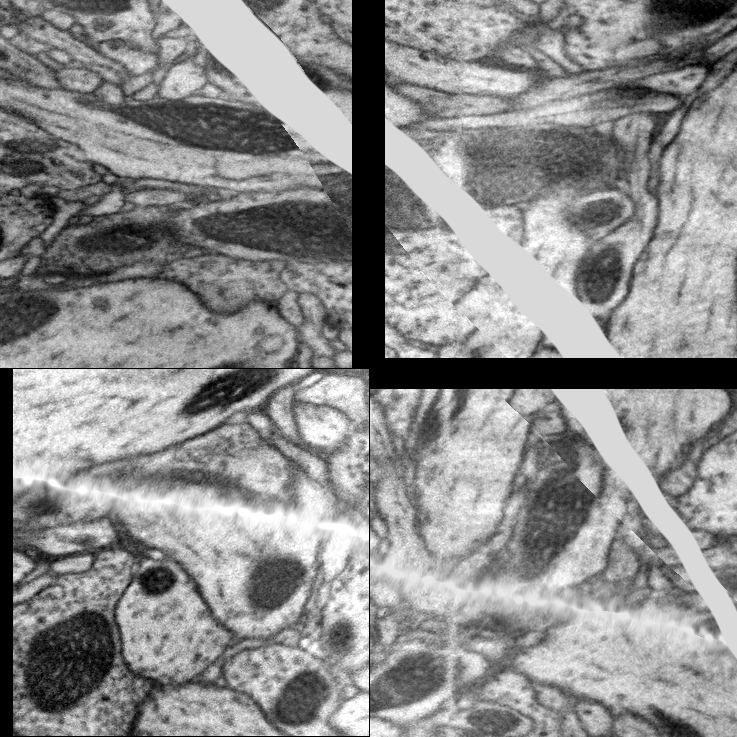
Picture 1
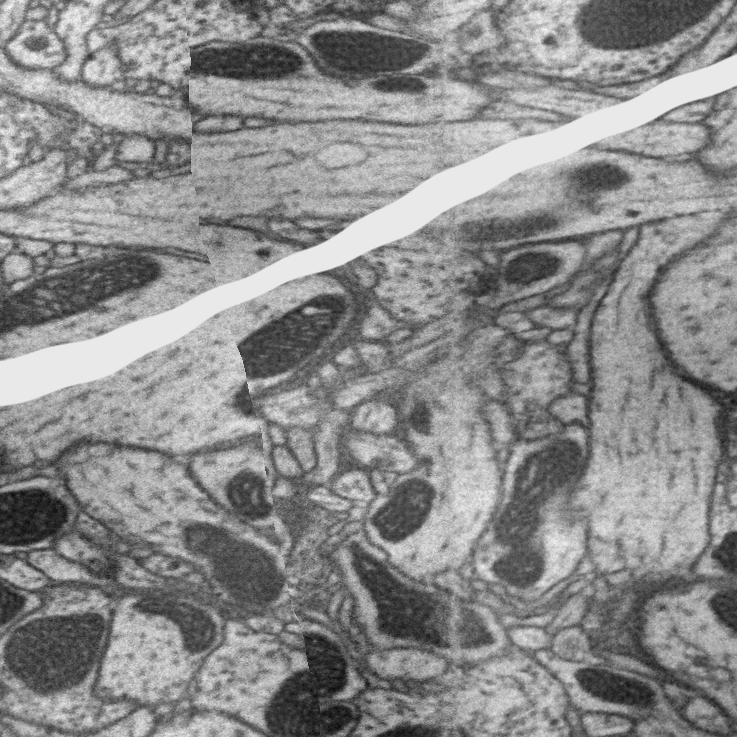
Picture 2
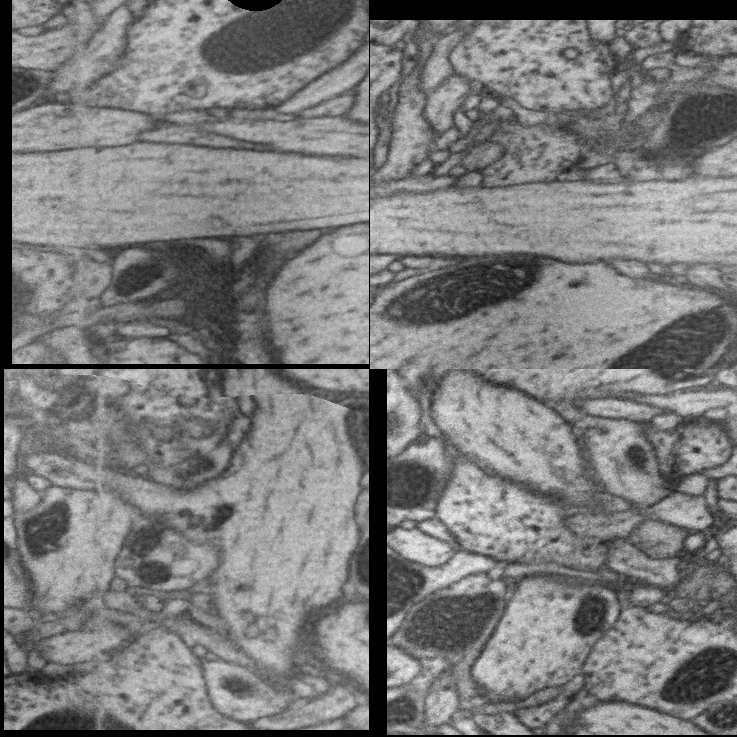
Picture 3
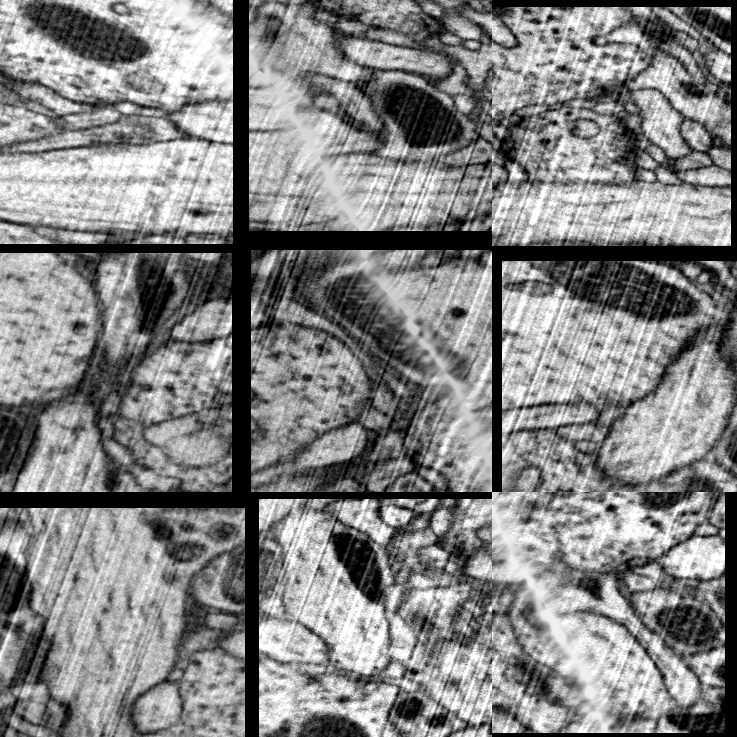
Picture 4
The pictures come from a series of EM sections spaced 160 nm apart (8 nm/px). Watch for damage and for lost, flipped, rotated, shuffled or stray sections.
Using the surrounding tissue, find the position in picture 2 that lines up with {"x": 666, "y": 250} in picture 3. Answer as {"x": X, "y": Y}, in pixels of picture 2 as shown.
{"x": 304, "y": 200}

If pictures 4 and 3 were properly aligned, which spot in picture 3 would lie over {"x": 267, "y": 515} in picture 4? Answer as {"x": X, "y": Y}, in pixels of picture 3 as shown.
{"x": 127, "y": 509}

